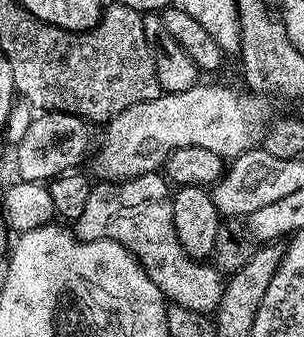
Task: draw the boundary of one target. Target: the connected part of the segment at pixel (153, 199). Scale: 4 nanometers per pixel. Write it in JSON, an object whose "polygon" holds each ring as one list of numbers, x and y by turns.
{"polygon":[[162,174,138,175,122,181,99,181,89,193,89,201,79,219,74,220,73,234,75,238,89,241,117,241,143,266,145,273,161,289,163,298,168,304,193,309,197,313,207,315,214,312,223,296,224,280,214,266,203,261,190,259,177,237,177,229,173,225,173,205,171,204,172,188]]}

